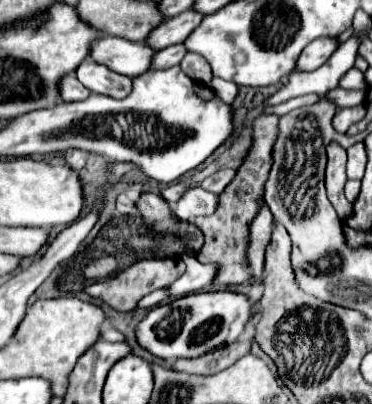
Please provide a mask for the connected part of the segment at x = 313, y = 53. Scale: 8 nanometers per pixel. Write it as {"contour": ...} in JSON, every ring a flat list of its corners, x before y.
{"contour":[[315,39,315,43,309,43,303,49,297,61,297,71,313,71,321,67,335,53,337,45,337,39]]}

